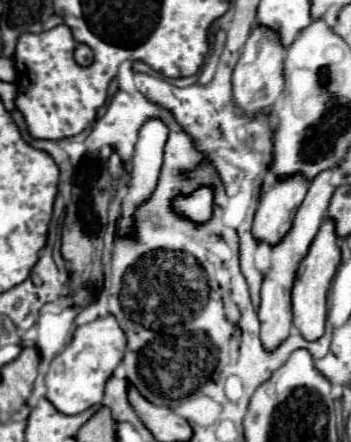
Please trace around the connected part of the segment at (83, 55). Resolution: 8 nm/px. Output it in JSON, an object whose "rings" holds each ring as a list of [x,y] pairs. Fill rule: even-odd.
{"rings":[[[78,45],[74,51],[74,59],[78,65],[90,65],[92,63],[92,49],[88,45]]]}

